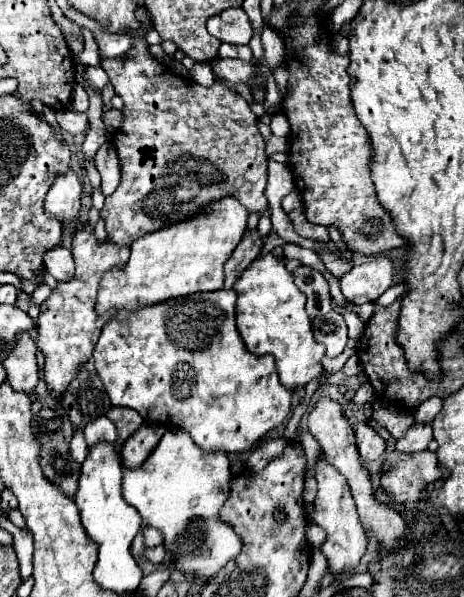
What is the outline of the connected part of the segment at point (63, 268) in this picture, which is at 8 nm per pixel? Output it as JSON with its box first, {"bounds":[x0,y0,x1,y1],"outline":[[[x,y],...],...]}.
{"bounds":[43,246,75,280],"outline":[[[57,246],[51,252],[47,252],[43,258],[43,264],[55,280],[71,280],[75,274],[75,262],[73,262],[71,250],[63,246]]]}

